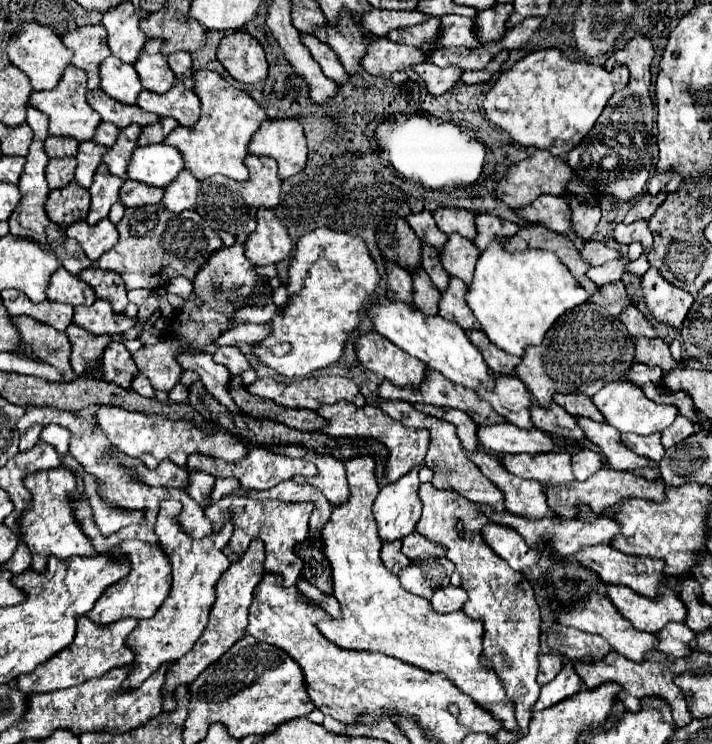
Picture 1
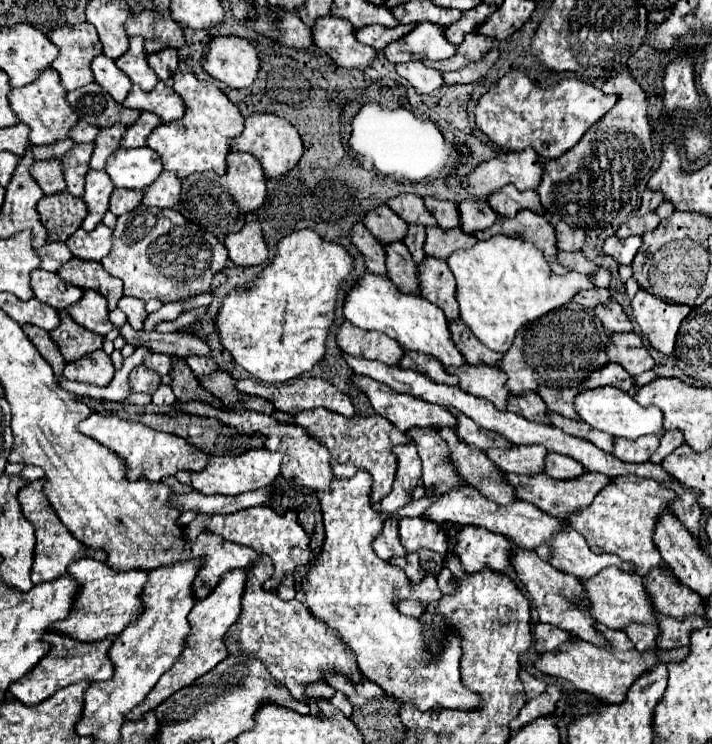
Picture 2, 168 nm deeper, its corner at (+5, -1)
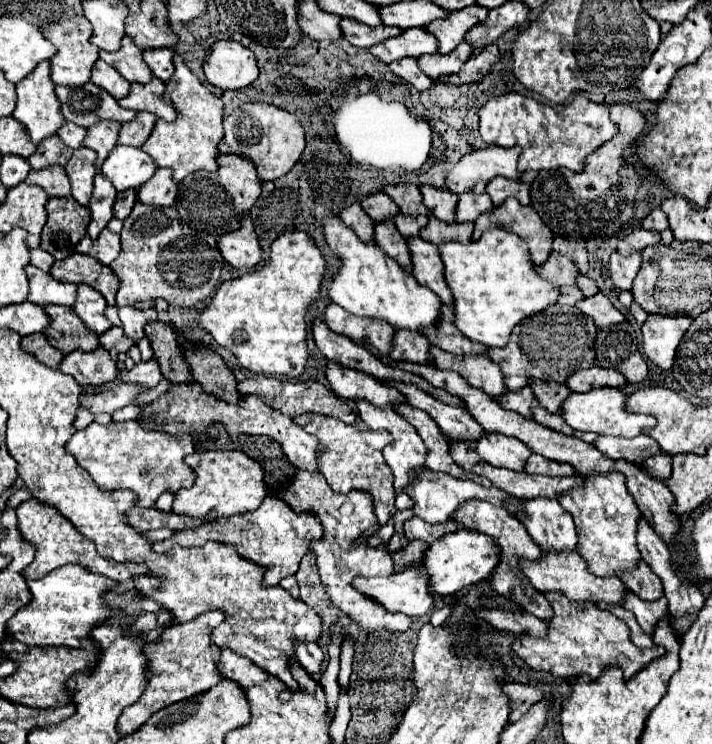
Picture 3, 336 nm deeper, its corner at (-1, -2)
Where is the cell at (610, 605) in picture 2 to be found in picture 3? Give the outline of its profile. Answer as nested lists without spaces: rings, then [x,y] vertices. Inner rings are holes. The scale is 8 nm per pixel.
[[[542,551],[538,561],[528,561],[520,559],[518,561],[520,571],[528,577],[530,585],[538,591],[562,591],[568,599],[574,601],[592,601],[592,603],[614,603],[620,605],[624,595],[628,593],[624,583],[612,575],[612,577],[596,577],[588,571],[586,561],[576,553],[576,551]]]

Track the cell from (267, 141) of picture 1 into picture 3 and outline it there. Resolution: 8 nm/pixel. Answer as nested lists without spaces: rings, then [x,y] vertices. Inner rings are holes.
[[[242,103],[224,119],[224,137],[218,143],[220,153],[248,157],[262,181],[272,181],[286,175],[298,163],[304,151],[304,129],[294,115],[268,103]]]

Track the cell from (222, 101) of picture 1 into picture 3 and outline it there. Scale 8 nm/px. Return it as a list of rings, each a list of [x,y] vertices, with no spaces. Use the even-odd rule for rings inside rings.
[[[174,55],[174,75],[166,83],[162,97],[174,105],[176,121],[156,121],[154,131],[142,145],[142,149],[154,159],[158,167],[172,169],[172,179],[178,183],[186,175],[194,171],[216,171],[216,153],[218,141],[222,139],[222,101],[214,97],[198,79],[196,75],[184,65],[180,55]]]

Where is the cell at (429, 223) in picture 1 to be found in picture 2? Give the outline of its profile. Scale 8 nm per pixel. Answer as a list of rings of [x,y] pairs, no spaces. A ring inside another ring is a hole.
[[[400,194],[398,198],[388,200],[388,206],[406,222],[406,224],[422,224],[422,226],[436,226],[436,218],[426,210],[424,200],[414,194]]]

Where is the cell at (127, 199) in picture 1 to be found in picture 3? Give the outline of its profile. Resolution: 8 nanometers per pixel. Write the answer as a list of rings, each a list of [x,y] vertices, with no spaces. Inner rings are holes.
[[[128,189],[128,191],[118,193],[116,203],[114,203],[114,217],[118,217],[118,219],[124,221],[130,215],[134,203],[136,203],[136,191],[134,189]]]

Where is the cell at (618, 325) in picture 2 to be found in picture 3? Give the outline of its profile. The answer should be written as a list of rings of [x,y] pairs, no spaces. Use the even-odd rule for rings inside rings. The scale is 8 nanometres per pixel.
[[[596,293],[584,301],[578,301],[576,307],[594,319],[596,327],[612,327],[618,325],[622,321],[626,321],[626,317],[610,303],[610,299],[604,293]]]

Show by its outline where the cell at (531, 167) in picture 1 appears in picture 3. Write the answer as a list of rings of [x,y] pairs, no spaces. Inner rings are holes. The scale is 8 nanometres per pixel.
[[[484,147],[464,155],[446,175],[446,189],[452,193],[484,193],[486,183],[496,175],[518,179],[518,147]]]

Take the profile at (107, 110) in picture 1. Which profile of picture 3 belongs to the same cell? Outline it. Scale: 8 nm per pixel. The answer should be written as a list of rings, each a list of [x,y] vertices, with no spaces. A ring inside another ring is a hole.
[[[84,83],[80,87],[56,87],[54,93],[60,101],[64,119],[80,127],[90,127],[102,119],[128,123],[136,115],[130,109],[118,107],[118,101],[94,83]]]

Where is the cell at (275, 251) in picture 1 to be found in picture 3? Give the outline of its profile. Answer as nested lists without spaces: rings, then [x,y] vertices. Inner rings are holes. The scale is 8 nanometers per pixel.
[[[242,217],[240,229],[218,237],[218,249],[222,259],[236,269],[252,269],[262,261],[262,249],[248,217]]]

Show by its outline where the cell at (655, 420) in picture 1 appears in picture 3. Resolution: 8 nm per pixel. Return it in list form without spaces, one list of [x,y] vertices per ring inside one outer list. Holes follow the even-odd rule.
[[[600,387],[588,393],[572,393],[562,401],[562,417],[576,431],[592,431],[598,435],[614,435],[614,437],[634,437],[640,435],[646,427],[654,427],[654,419],[650,415],[634,415],[624,411],[626,395],[614,387]]]

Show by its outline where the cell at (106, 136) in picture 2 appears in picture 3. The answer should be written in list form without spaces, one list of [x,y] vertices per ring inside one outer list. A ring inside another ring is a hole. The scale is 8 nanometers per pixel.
[[[106,121],[106,123],[96,123],[94,127],[88,129],[82,147],[90,147],[92,151],[96,151],[96,167],[100,167],[104,163],[104,159],[108,157],[108,153],[116,147],[116,139],[118,139],[118,131],[120,131],[120,123],[118,121]]]

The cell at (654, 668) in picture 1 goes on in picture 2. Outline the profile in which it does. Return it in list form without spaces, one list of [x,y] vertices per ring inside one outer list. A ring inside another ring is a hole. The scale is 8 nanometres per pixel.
[[[598,624],[598,630],[602,630],[606,634],[606,638],[610,640],[610,646],[600,648],[594,646],[590,642],[584,642],[580,638],[576,638],[574,642],[564,642],[556,654],[548,652],[542,654],[536,662],[536,668],[544,674],[556,676],[556,678],[564,678],[568,682],[572,682],[578,690],[590,692],[596,698],[610,702],[610,704],[622,704],[626,700],[626,694],[630,690],[630,686],[648,670],[658,666],[658,656],[654,652],[638,652],[634,648],[634,644],[630,642],[630,638],[624,634],[620,634],[620,630],[608,630],[606,626]]]

